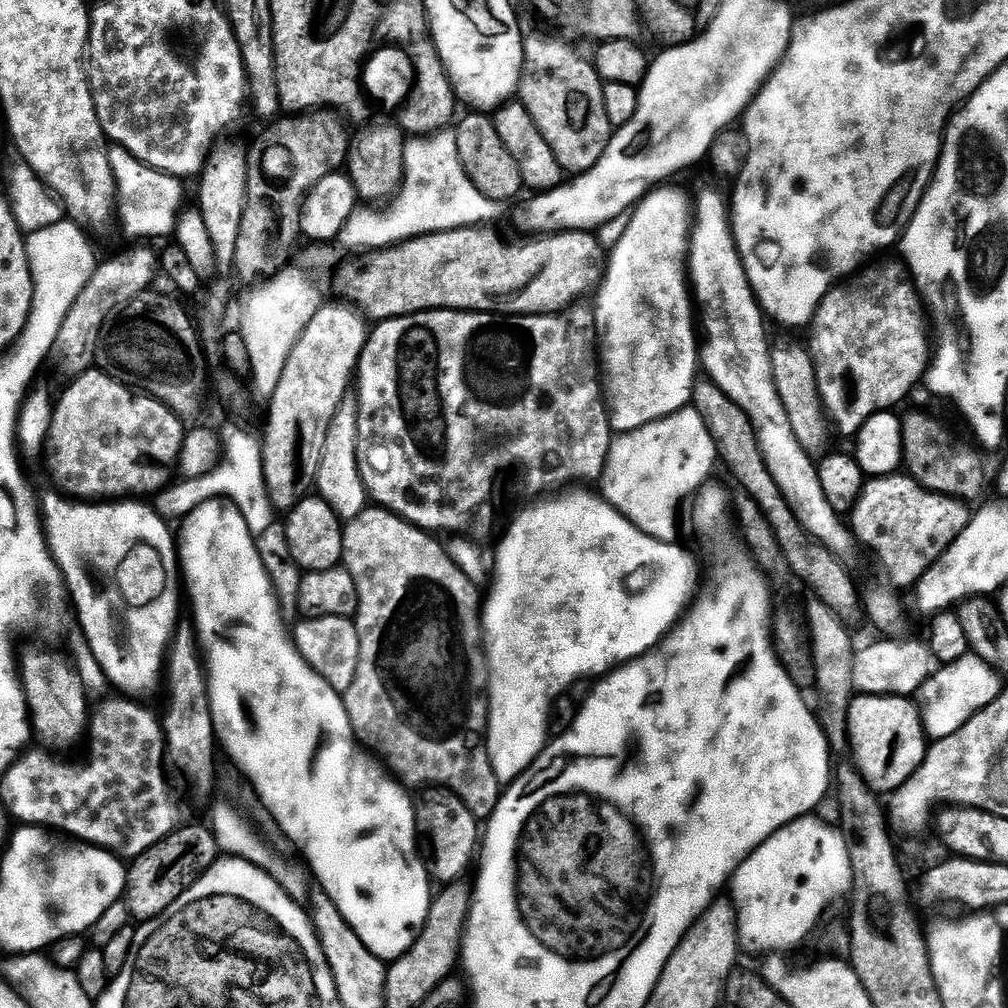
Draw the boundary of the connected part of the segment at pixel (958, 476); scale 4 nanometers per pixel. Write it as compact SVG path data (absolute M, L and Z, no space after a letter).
M924 412L903 413L900 425L902 426L902 446L904 447L904 463L907 475L918 481L922 487L931 492L937 492L943 496L953 496L956 500L973 502L980 496L980 491L984 488L984 464L980 461L981 453L975 447L967 448L964 444L959 444L952 437L952 432L940 420L935 420L932 416L927 416Z

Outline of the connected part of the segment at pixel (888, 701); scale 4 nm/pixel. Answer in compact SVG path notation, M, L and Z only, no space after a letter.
M857 695L848 708L846 737L852 743L855 771L877 794L891 794L903 786L920 768L930 747L922 712L906 696Z

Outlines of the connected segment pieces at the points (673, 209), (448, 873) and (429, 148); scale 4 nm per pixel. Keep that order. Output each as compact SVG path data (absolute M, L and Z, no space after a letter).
M657 186L652 189L651 192L648 193L647 196L644 197L643 200L640 201L639 204L636 205L634 211L627 217L628 225L624 228L624 233L620 236L620 241L616 244L616 249L613 252L610 252L610 259L606 264L606 271L602 277L602 283L599 285L598 291L595 293L596 296L596 332L600 335L600 340L598 339L598 356L602 361L602 395L606 401L606 407L608 409L608 420L612 423L612 431L613 433L619 434L621 432L633 432L634 430L641 428L642 426L646 426L650 422L654 422L655 420L661 420L662 418L669 416L670 414L674 414L678 410L682 410L683 408L689 407L692 403L692 386L693 382L696 378L696 372L694 372L694 368L698 366L698 332L692 329L692 316L694 320L694 300L690 295L690 284L686 279L686 265L688 263L688 254L690 251L690 233L694 227L694 204L690 199L688 201L688 196L683 192L680 188L668 188L672 186Z
M432 786L427 790L421 791L419 796L418 807L416 808L416 831L419 839L422 841L422 852L426 857L426 867L433 881L439 882L441 880L439 883L447 886L459 881L463 877L460 875L467 870L468 863L471 860L473 863L474 857L478 852L478 841L481 839L482 832L481 829L476 829L478 827L476 816L470 814L468 807L453 792L449 792L447 788L443 786Z
M416 136L404 145L404 175L394 202L384 210L372 210L358 206L347 219L346 226L340 232L338 240L348 250L379 250L394 244L412 240L417 236L428 235L431 232L445 232L454 228L475 227L481 224L493 223L502 212L501 203L486 198L472 182L461 159L453 149L436 148L435 140L430 136Z

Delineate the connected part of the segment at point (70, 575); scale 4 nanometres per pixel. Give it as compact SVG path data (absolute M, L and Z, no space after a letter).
M52 490L45 500L43 497L42 516L46 521L46 535L52 556L55 557L60 572L65 576L71 603L72 600L76 603L76 612L80 615L80 628L84 631L83 639L99 662L107 683L111 687L113 684L114 687L121 688L124 691L121 693L128 698L144 698L140 696L150 695L160 682L162 684L162 677L166 672L166 657L178 627L176 619L180 616L180 596L182 600L182 584L178 579L178 544L174 539L174 532L168 529L171 528L169 521L162 519L152 506L144 502L77 502L75 499L65 498L56 490Z

